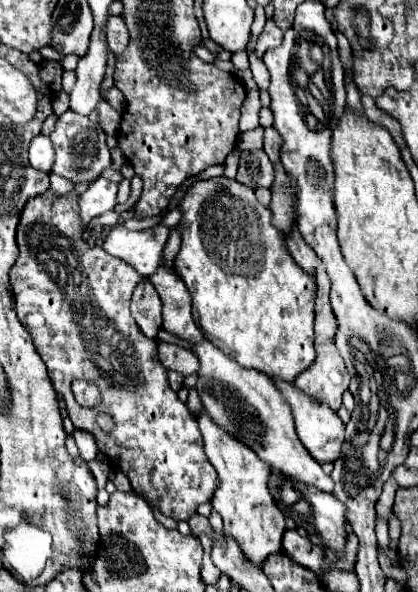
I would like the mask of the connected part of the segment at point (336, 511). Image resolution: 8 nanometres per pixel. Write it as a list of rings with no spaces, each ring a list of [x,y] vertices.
[[[294,482],[294,488],[310,504],[310,534],[318,534],[322,538],[324,548],[342,554],[348,536],[346,526],[350,524],[346,520],[346,506],[336,500],[334,494],[322,492],[314,486]]]

